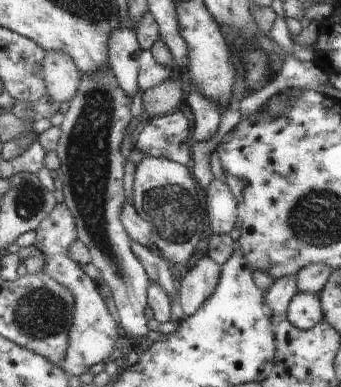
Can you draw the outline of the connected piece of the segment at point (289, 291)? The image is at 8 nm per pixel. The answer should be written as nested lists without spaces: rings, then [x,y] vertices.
[[[297,275],[275,280],[273,285],[264,292],[265,305],[270,317],[282,320],[288,315],[291,300],[299,293]]]

